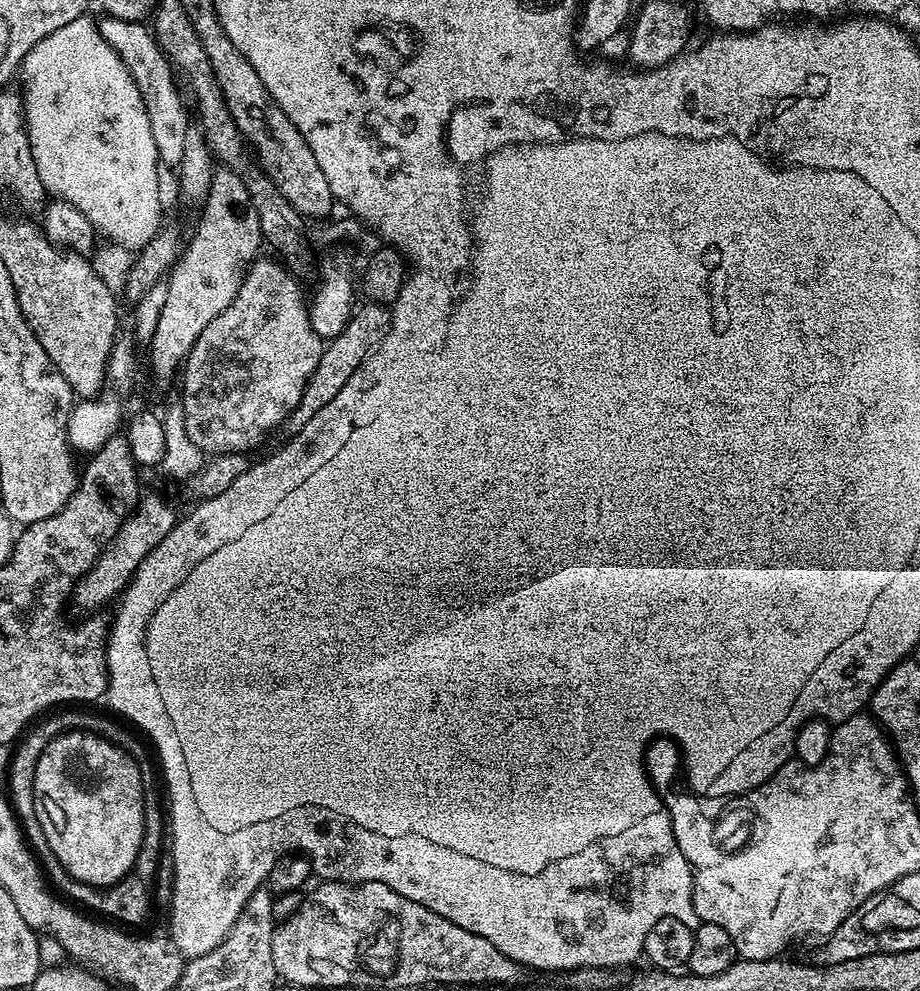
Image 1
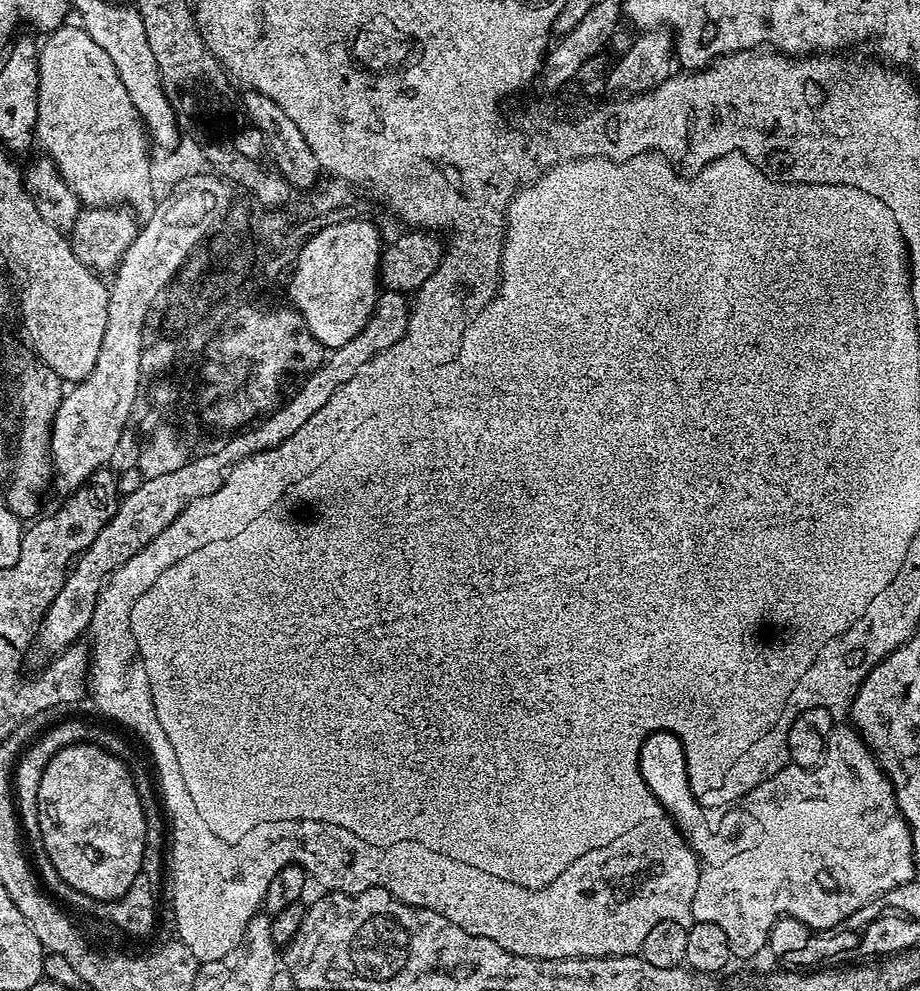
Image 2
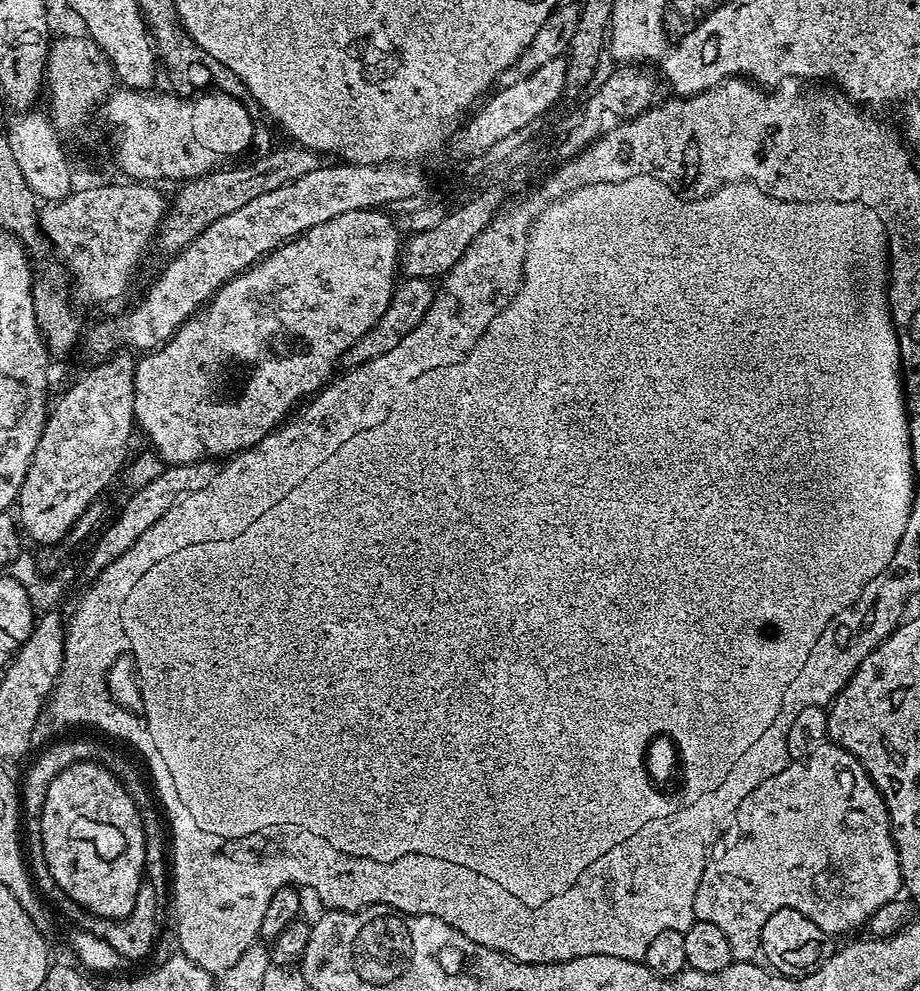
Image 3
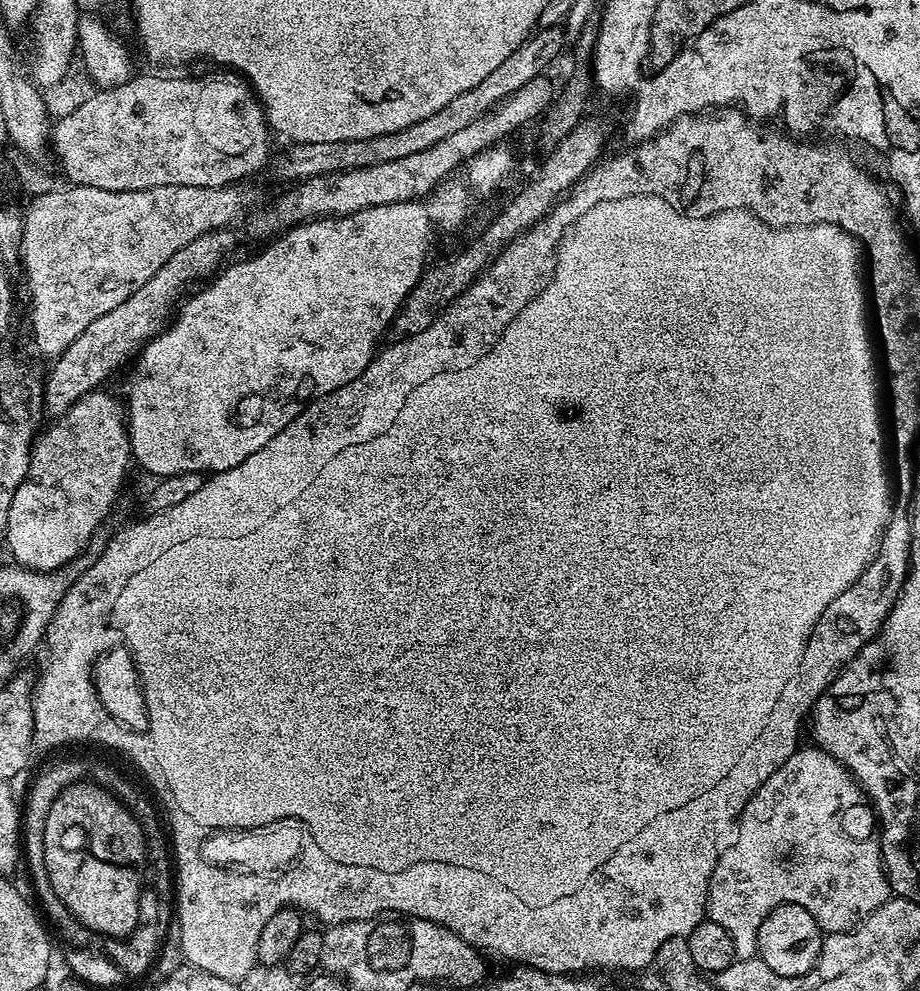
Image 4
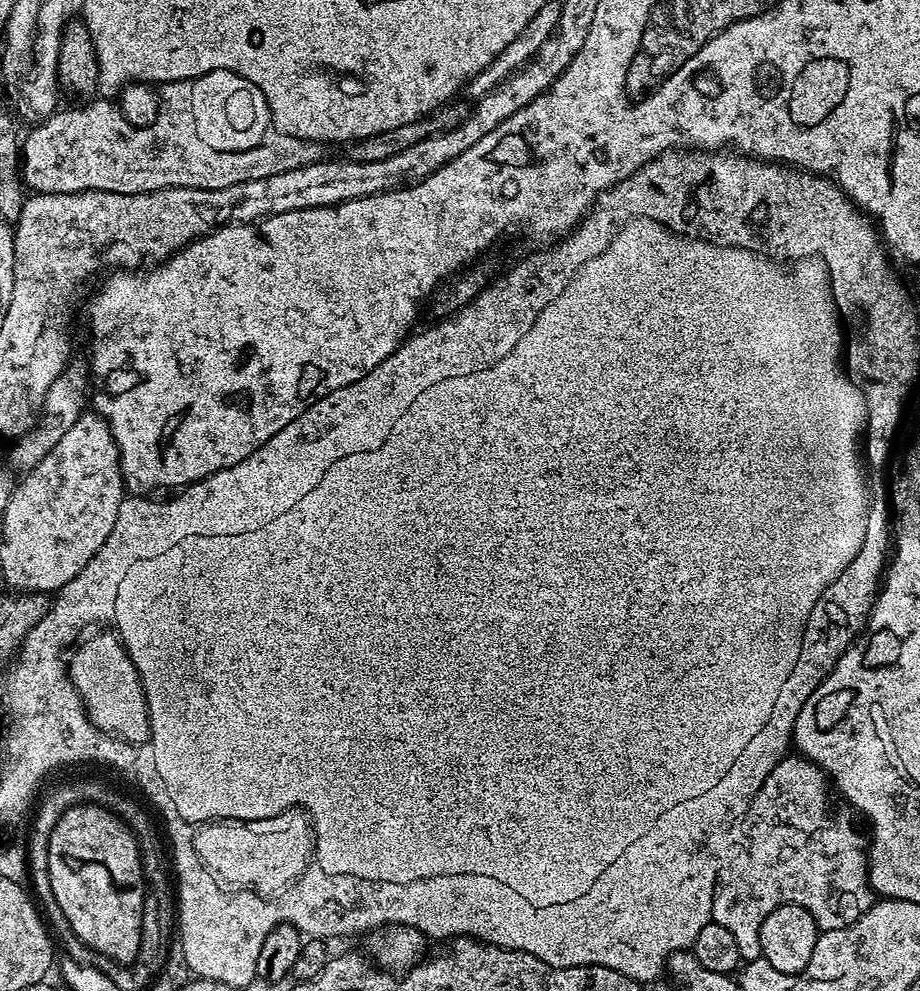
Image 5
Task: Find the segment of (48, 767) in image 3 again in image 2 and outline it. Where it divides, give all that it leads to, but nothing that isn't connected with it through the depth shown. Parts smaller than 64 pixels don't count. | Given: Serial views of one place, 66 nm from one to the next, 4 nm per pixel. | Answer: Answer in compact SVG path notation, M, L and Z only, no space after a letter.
M64 720L61 724L56 724L53 728L46 729L45 732L21 754L20 761L16 764L16 772L14 768L14 799L16 801L20 827L23 835L26 837L26 844L30 849L30 856L34 861L34 868L38 873L38 879L41 885L43 885L57 901L61 896L68 896L68 904L72 900L72 888L68 888L66 882L62 882L58 870L54 870L54 862L50 862L50 858L46 854L46 846L42 842L42 830L38 822L38 782L42 778L42 770L46 770L46 762L50 762L50 758L54 758L54 754L58 754L58 750L62 750L66 746L77 742L97 744L99 748L105 748L110 754L114 754L118 759L125 761L128 767L132 769L132 778L136 782L136 789L138 790L142 804L152 804L152 796L154 794L154 776L150 771L149 761L147 759L144 761L118 733L111 732L108 728L91 728L88 724L80 725L75 724L72 720Z

